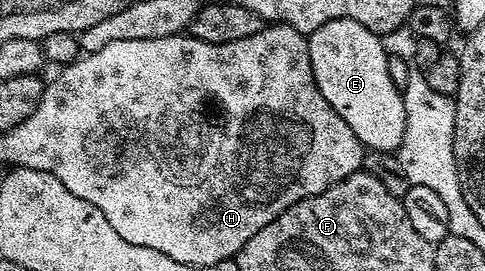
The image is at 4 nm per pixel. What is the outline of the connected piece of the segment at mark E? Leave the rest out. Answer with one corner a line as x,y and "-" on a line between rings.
331,19
323,23
313,33
308,34
309,54
311,55
311,71
315,75
315,83
327,99
327,103
355,131
366,150
375,153
392,154
401,145
405,130
405,99
402,90
391,79
389,70
390,54
385,52
384,40
371,32
363,23
355,23
355,19

